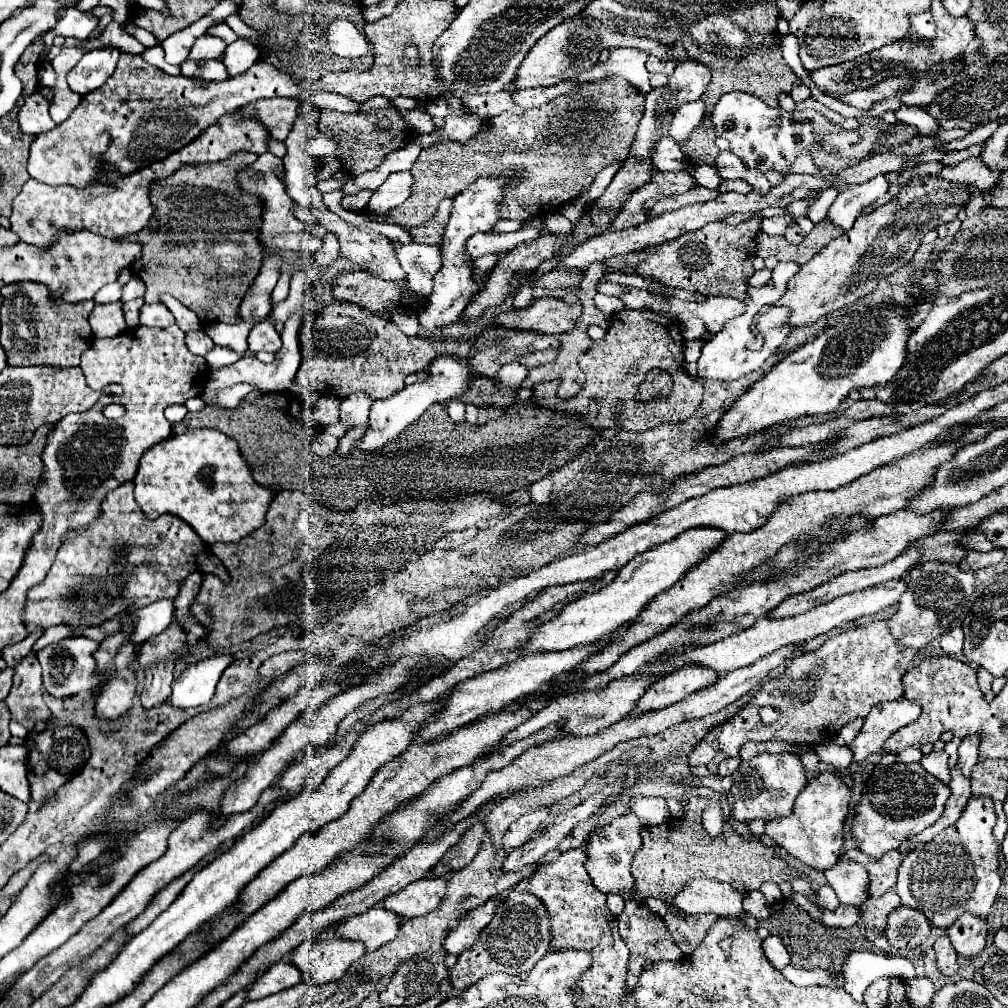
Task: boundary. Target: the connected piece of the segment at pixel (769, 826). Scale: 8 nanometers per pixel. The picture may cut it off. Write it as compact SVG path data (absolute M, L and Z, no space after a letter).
M824 771L812 777L802 793L796 797L794 811L790 817L772 819L766 823L766 835L772 837L790 855L798 857L802 863L814 869L828 869L838 861L844 845L844 821L848 817L850 789L834 773Z

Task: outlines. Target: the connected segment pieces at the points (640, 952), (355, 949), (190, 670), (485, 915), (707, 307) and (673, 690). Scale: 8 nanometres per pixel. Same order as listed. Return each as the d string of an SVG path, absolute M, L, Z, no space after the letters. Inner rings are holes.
M626 901L626 907L624 907L624 913L618 917L618 931L620 931L620 937L622 941L626 943L626 947L630 949L630 963L628 963L628 979L626 979L626 987L628 989L634 989L638 979L640 979L640 973L644 971L644 963L646 961L678 961L684 957L684 953L668 939L668 929L662 921L660 915L652 913L642 901Z
M338 937L316 939L296 947L288 961L296 965L310 985L322 985L344 977L346 969L364 953L356 941L340 941Z
M212 655L208 659L192 663L174 681L174 691L170 695L170 701L186 709L206 705L216 691L220 675L232 661L234 661L232 655Z
M502 899L488 901L486 905L466 913L466 917L458 923L458 927L446 935L444 945L442 945L446 949L446 953L460 955L462 951L470 949L474 945L474 941L478 939L478 933L482 931L482 927L486 927L486 923L490 923L490 919L500 903L502 903Z
M710 297L706 303L688 303L688 301L678 301L678 315L688 315L688 317L700 317L706 321L710 333L718 333L722 325L726 325L730 319L742 315L746 311L746 305L738 299L728 299L728 297Z
M678 669L672 675L654 681L636 701L636 707L628 713L628 717L640 717L648 711L658 711L668 705L674 705L690 693L712 685L716 679L718 675L710 673L708 669Z

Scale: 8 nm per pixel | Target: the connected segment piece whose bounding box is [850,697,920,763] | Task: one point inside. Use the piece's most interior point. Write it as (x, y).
(884, 718)

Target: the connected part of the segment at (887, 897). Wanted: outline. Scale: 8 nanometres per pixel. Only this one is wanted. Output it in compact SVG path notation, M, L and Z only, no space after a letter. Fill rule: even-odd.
M892 887L890 891L886 891L880 897L868 897L860 909L864 915L866 927L870 927L876 933L882 933L882 929L886 929L888 913L894 911L896 907L900 907L900 897L898 897L896 889Z

